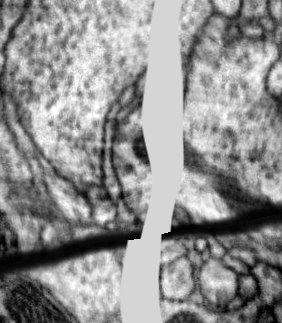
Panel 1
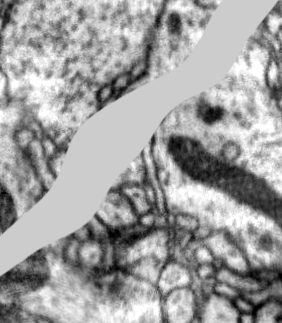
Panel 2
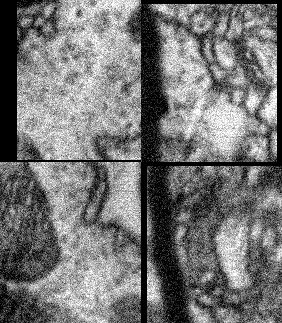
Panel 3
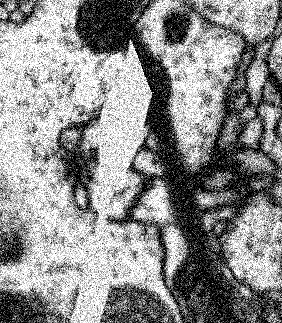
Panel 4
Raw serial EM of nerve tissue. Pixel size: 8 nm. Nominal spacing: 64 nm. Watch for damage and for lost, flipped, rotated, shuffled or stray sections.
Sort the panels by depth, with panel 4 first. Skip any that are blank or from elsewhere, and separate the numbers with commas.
4, 3, 2, 1

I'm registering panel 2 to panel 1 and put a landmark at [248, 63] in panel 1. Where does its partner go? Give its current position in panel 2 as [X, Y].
[245, 63]

